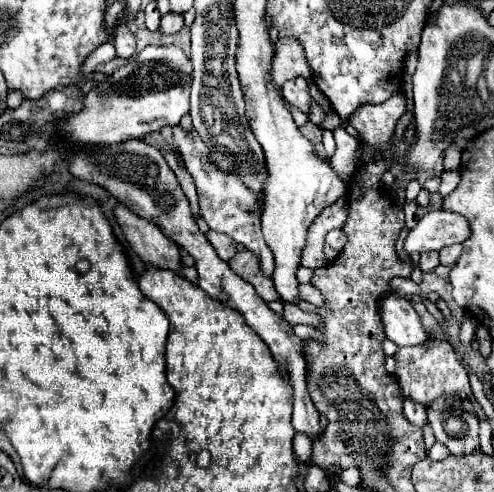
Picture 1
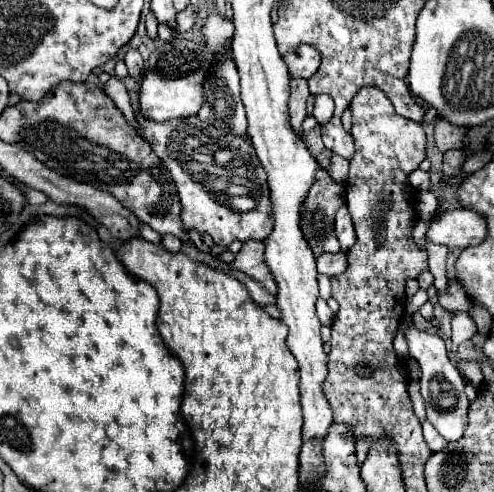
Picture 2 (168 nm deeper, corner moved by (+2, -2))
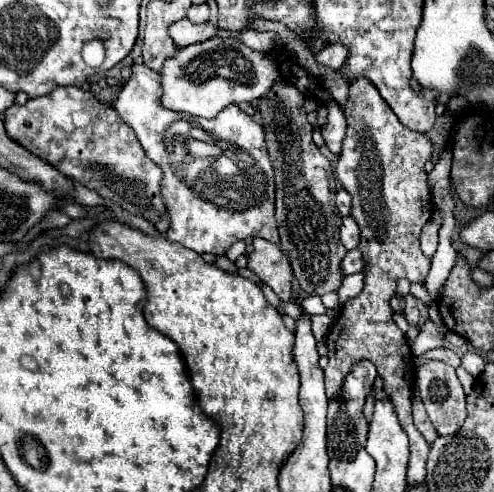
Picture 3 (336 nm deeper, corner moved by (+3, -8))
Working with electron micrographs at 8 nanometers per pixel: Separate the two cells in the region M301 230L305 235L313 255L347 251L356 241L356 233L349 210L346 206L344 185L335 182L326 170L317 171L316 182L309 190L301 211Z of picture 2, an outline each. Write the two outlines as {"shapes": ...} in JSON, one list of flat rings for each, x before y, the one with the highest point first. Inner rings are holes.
{"shapes":[[[326,170,317,171,316,182,301,211,301,230,315,257,340,251,334,223,337,210,343,205,346,205,344,185,335,182]],[[346,205,337,210,335,216,334,230,340,244,340,251,347,251,353,247,356,241,356,233,349,210]]]}

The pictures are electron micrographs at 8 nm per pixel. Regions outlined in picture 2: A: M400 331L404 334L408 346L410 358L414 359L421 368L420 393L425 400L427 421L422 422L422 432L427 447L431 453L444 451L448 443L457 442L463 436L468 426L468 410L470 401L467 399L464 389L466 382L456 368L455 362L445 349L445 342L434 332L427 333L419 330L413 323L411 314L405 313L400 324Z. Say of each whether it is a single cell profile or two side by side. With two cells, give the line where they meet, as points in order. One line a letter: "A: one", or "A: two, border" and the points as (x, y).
A: two, border (427, 420), (437, 432), (448, 442)

